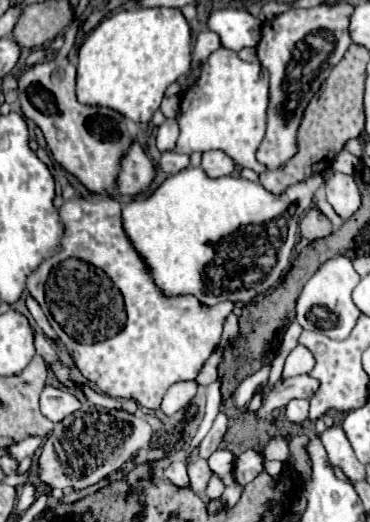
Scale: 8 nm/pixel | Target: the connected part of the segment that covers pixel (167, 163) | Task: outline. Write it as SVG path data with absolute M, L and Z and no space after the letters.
M162 152L162 160L160 160L160 168L168 174L176 174L182 172L184 168L190 166L190 156L186 154L178 154L178 152Z

